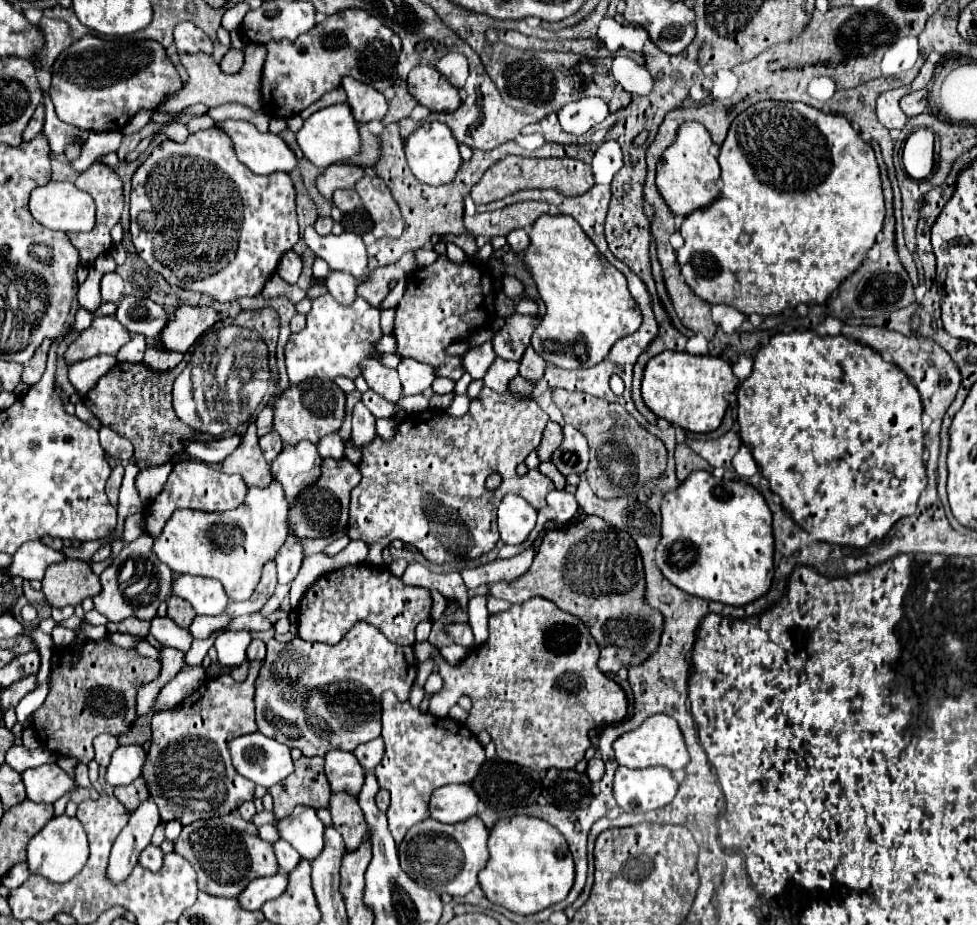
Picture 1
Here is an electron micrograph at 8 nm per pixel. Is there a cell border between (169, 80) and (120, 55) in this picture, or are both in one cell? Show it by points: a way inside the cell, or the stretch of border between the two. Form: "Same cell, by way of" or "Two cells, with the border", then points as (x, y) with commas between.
Same cell, by way of (149, 79)

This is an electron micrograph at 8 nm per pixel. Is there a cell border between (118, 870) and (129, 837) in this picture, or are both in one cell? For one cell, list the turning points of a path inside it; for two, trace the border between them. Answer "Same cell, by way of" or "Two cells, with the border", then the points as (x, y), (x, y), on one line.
Same cell, by way of (126, 854)

